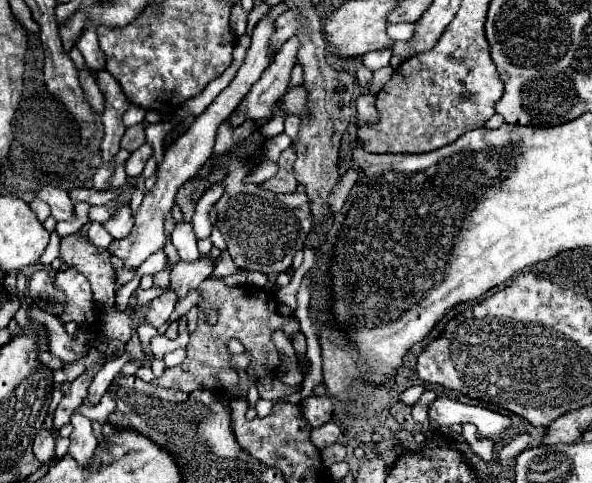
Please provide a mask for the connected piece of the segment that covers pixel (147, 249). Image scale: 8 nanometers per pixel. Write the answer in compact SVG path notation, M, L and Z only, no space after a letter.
M261 17L261 21L255 25L253 29L253 41L251 47L247 51L245 63L241 65L237 77L231 81L231 85L193 121L193 125L179 135L173 145L169 149L165 149L165 157L163 163L157 169L157 183L155 187L143 197L143 203L135 215L135 227L129 233L129 237L125 237L123 241L113 241L109 245L109 251L115 253L117 257L121 257L125 261L125 267L129 269L137 269L149 255L153 255L155 251L163 249L167 237L165 237L165 217L173 207L173 197L177 193L177 189L181 187L181 183L185 183L187 179L191 179L203 165L205 161L213 155L213 145L215 145L215 133L217 127L221 125L221 121L225 121L229 115L233 115L233 111L237 109L237 105L245 99L245 95L249 93L249 89L253 87L253 83L261 77L261 73L267 69L267 65L271 63L271 51L269 51L269 41L271 35L275 31L275 21L271 17Z

